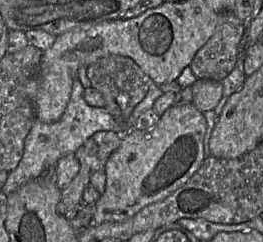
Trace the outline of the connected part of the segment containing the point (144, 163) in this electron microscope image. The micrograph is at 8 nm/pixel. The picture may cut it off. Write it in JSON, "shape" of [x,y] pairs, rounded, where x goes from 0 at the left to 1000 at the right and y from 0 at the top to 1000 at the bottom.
{"shape":[[[734,426],[662,430],[570,533],[471,545],[456,603],[399,682],[403,777],[361,839],[357,930],[456,917],[567,843],[624,826],[764,690],[779,661],[787,504]]]}

